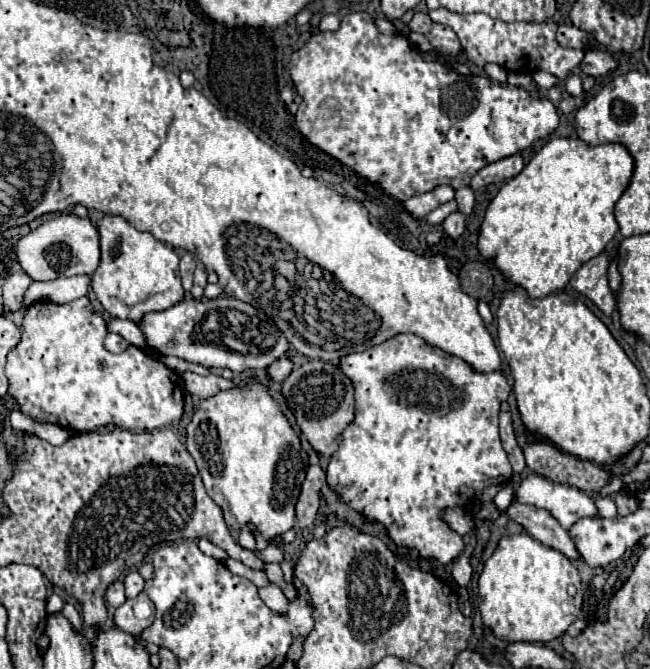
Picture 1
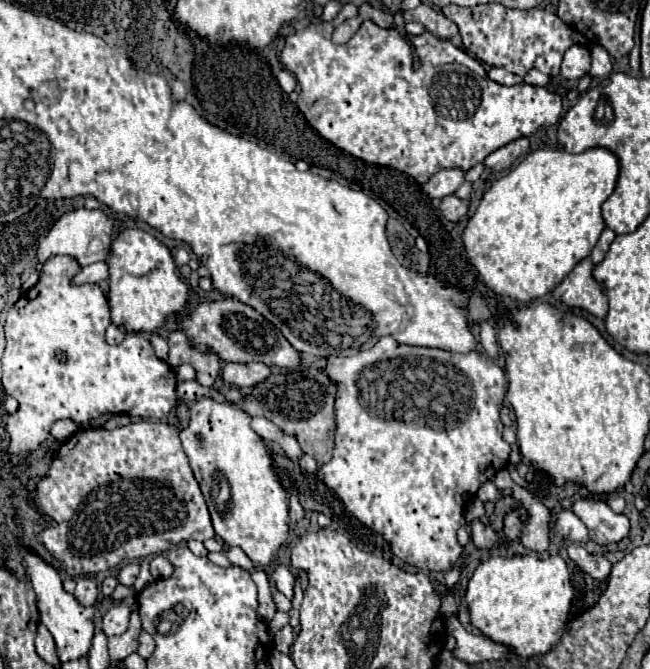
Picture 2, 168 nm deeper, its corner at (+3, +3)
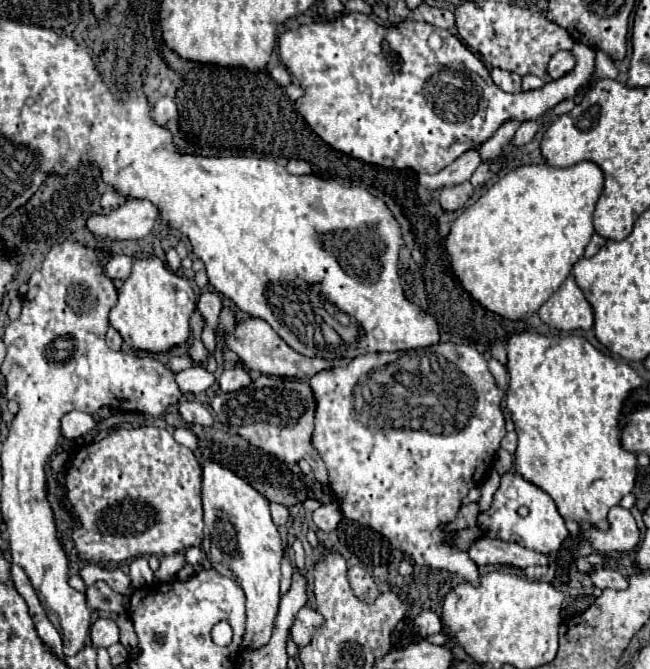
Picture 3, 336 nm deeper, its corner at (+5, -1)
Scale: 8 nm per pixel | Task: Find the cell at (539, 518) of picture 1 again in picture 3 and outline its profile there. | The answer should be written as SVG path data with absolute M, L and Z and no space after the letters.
M596 566L594 572L590 574L592 582L598 586L598 588L616 588L616 590L622 590L628 586L626 582L626 576L622 576L618 570L612 570L608 566Z

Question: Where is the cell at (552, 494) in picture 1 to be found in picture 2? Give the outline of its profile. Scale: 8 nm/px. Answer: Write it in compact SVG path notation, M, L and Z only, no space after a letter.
M580 498L572 504L572 512L586 524L590 540L596 544L620 542L630 532L626 514L616 514L604 500Z

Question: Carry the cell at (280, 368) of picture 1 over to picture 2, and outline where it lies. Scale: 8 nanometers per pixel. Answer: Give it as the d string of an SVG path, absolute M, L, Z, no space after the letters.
M228 362L222 370L222 380L228 386L244 388L244 386L256 386L258 382L266 380L268 374L270 374L270 368L260 362L250 362L250 364Z

